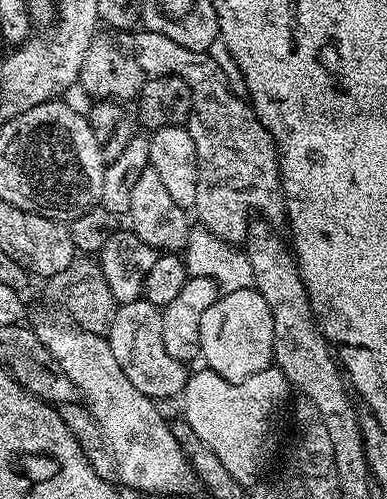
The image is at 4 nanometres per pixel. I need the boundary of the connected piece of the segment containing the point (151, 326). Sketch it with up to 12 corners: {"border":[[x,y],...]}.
{"border":[[122,304],[107,333],[119,370],[162,402],[186,365],[163,346],[161,309]]}

